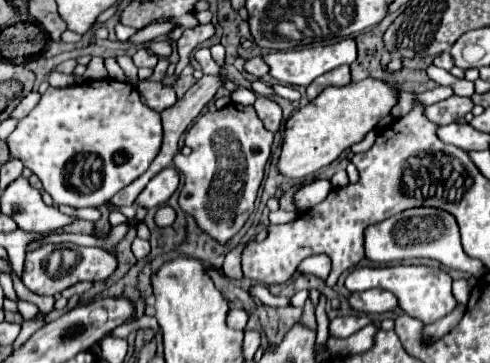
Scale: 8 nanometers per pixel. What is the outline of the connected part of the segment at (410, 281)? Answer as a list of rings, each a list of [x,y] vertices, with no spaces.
[[[388,266],[388,268],[354,268],[346,278],[348,286],[374,286],[392,292],[398,298],[398,306],[412,318],[432,324],[456,308],[452,296],[452,276],[436,266]]]

